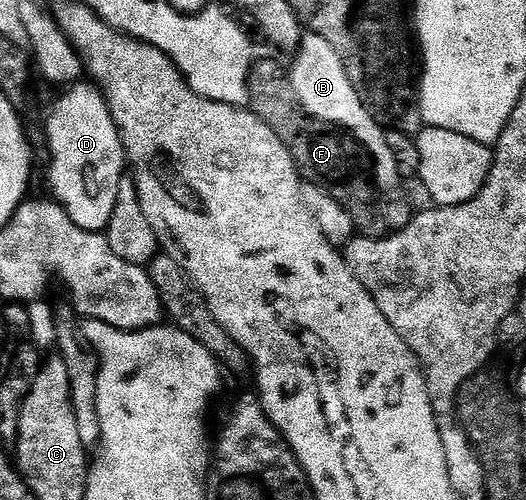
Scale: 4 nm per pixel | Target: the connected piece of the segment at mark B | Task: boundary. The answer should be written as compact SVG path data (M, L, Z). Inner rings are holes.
M312 34L302 35L301 44L295 49L293 58L291 83L302 108L316 120L330 121L338 129L356 136L357 143L365 149L375 165L375 180L378 185L381 183L385 188L393 188L397 183L401 184L403 179L396 166L395 156L387 146L386 129L369 113L369 108L359 98L355 86L351 86L351 78L347 78L347 70L339 54L331 50L331 42Z

